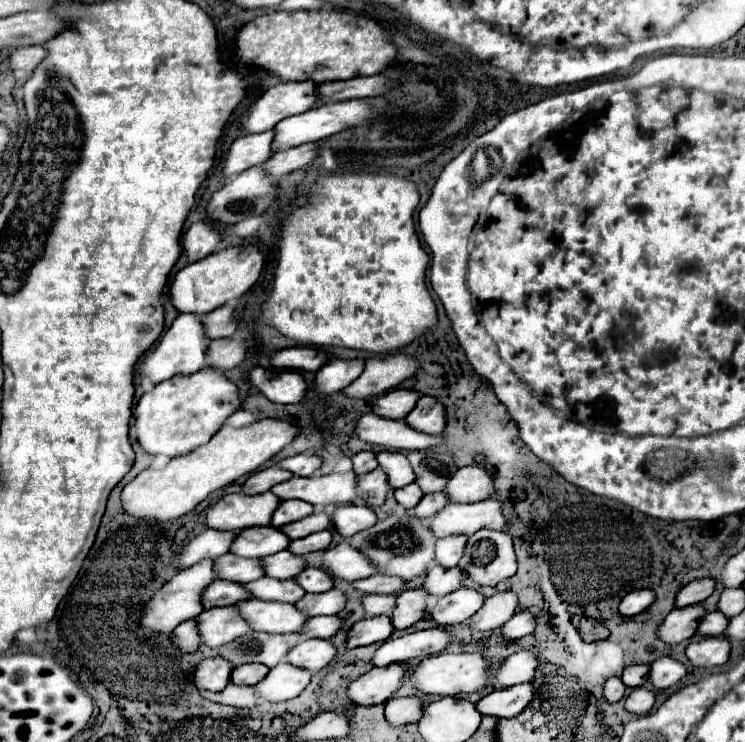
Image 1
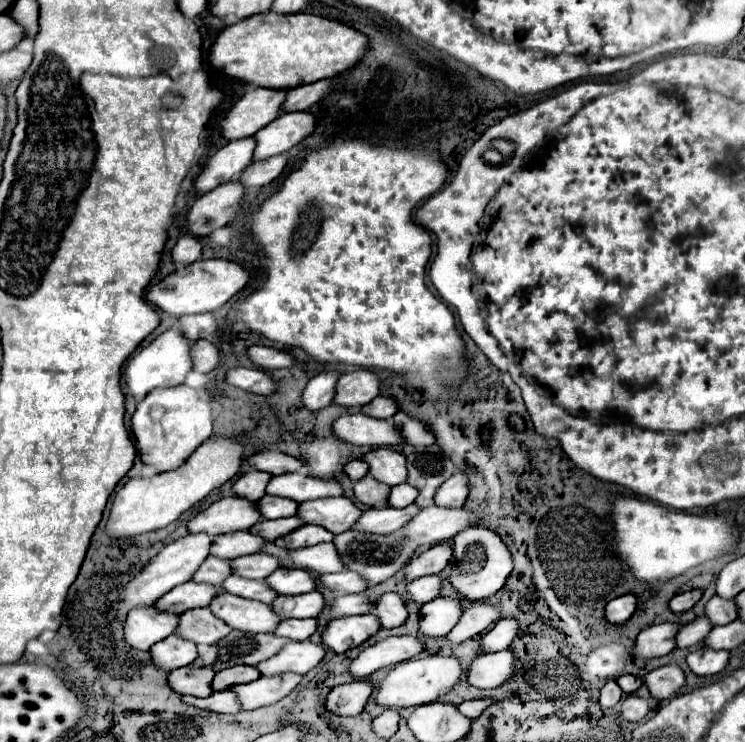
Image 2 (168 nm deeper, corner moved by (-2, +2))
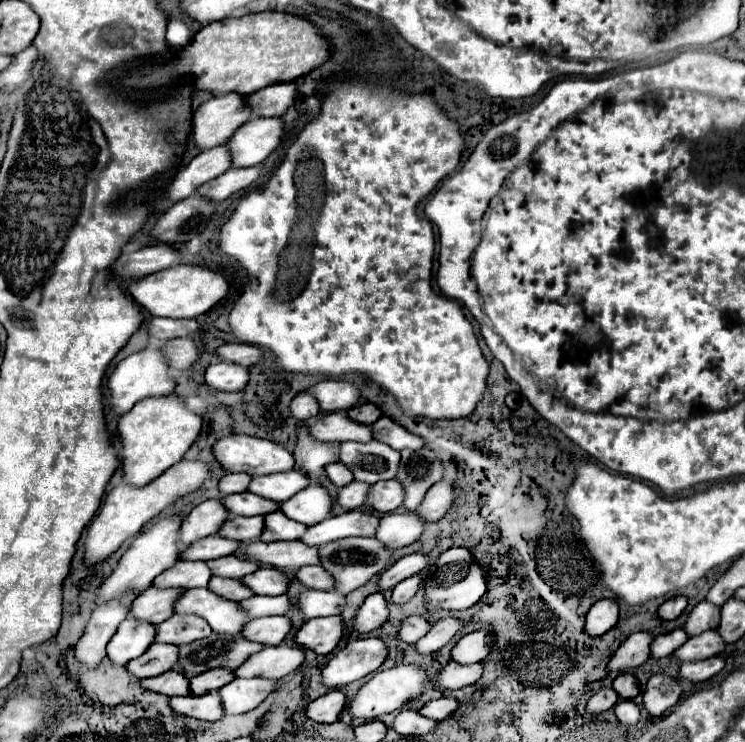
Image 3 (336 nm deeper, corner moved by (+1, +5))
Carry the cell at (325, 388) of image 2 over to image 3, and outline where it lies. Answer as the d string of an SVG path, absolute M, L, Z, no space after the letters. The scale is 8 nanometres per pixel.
M301 393L301 395L297 395L297 397L291 401L289 411L291 411L293 417L297 417L299 421L307 421L307 419L319 415L319 405L317 405L315 397L309 397L309 395Z

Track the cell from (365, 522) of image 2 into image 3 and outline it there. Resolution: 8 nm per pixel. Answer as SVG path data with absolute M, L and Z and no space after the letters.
M365 509L349 511L337 517L327 517L321 523L307 527L307 531L299 537L299 541L311 547L321 547L345 537L373 537L377 521L379 517Z

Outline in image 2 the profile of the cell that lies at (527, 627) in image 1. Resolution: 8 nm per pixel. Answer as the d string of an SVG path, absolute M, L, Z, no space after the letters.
M502 618L494 624L494 628L484 634L482 638L482 650L484 652L500 652L510 648L512 640L518 634L518 620L514 618Z

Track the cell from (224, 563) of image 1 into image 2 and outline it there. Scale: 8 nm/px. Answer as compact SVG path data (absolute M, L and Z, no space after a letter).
M208 556L208 560L204 560L204 564L198 568L198 572L192 580L220 586L230 574L232 574L230 560L224 560L224 558L218 558L218 556Z

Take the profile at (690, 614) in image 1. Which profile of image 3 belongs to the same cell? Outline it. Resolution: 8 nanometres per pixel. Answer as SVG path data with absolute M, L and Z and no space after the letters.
M633 633L629 635L621 647L613 653L613 657L609 659L609 673L615 671L625 671L625 669L633 669L643 665L649 659L649 647L651 647L653 635L651 633Z

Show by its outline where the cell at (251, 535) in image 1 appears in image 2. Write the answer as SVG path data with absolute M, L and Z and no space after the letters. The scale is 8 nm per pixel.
M238 530L238 532L232 532L232 534L216 536L214 542L212 542L210 554L234 560L238 556L248 556L248 554L260 552L264 548L264 544L266 544L266 540L252 534L250 530Z

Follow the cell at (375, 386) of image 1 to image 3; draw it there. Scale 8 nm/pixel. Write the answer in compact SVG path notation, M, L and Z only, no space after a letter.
M327 379L305 393L313 395L321 407L321 411L331 413L331 411L341 411L341 409L351 409L355 401L359 399L359 387L355 383L343 381L343 379Z

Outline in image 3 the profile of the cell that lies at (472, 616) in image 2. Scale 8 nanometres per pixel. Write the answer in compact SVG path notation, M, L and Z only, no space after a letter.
M445 617L441 621L437 621L429 633L425 633L413 647L417 653L421 655L429 655L429 653L435 653L439 651L443 645L447 645L447 641L457 633L459 625L457 625L457 619L453 617Z

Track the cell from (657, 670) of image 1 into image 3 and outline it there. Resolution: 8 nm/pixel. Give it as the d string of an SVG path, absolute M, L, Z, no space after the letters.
M667 673L653 675L643 693L643 705L651 717L663 717L681 697L681 687Z

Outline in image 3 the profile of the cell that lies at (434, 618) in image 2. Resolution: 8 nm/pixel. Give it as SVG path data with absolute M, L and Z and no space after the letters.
M407 617L407 619L403 619L397 637L401 641L413 645L417 639L421 639L429 631L429 627L431 625L429 625L429 621L425 617Z

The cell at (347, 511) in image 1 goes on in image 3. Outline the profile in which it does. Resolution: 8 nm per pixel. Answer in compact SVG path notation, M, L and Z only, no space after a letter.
M309 485L295 493L291 499L281 503L281 511L303 525L313 525L317 521L323 521L331 511L331 499L327 495L327 489L321 485Z

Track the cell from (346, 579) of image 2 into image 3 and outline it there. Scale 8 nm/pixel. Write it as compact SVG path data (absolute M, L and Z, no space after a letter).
M307 565L295 571L295 579L309 589L333 589L333 577L321 569L321 565Z

